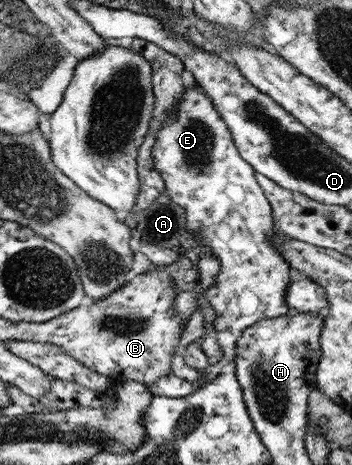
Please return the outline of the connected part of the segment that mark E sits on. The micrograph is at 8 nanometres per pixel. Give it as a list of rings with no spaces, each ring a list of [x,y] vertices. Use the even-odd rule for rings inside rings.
[[[198,83],[194,88],[184,91],[178,109],[169,116],[169,120],[157,130],[157,139],[152,149],[154,166],[163,178],[171,201],[184,209],[189,232],[202,235],[204,246],[209,246],[216,255],[215,258],[220,261],[219,274],[204,295],[215,311],[215,339],[223,351],[223,358],[215,365],[203,369],[204,375],[198,381],[191,381],[199,389],[204,383],[217,379],[221,368],[235,358],[237,339],[244,329],[263,319],[275,319],[293,313],[287,306],[287,289],[296,272],[272,245],[275,233],[272,230],[272,204],[256,180],[256,171],[239,155],[227,124],[221,120],[212,101]]]

